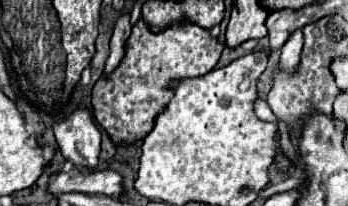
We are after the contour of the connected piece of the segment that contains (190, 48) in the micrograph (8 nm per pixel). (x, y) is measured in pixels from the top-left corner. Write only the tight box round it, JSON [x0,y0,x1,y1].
[92,17,224,143]

